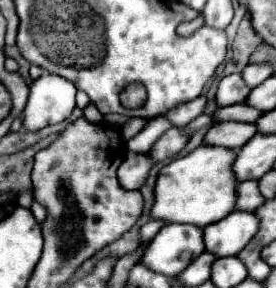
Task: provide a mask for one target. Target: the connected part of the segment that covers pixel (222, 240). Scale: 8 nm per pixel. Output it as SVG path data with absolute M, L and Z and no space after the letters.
M232 211L226 219L204 229L204 247L214 257L238 255L244 245L256 235L258 219L248 211Z

